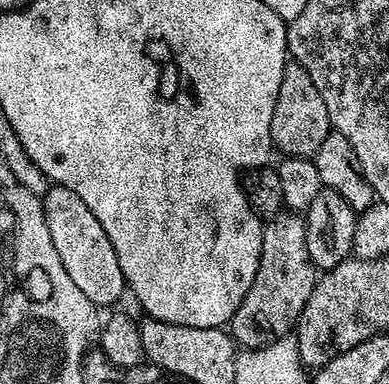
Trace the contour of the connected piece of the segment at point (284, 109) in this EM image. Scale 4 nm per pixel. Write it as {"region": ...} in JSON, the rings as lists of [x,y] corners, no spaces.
{"region":[[[286,61],[283,80],[279,84],[279,96],[275,100],[275,112],[271,116],[273,146],[281,149],[281,154],[285,156],[313,156],[316,155],[319,144],[323,144],[330,133],[327,104],[323,101],[323,96],[319,96],[315,80],[311,80],[303,64]]]}

